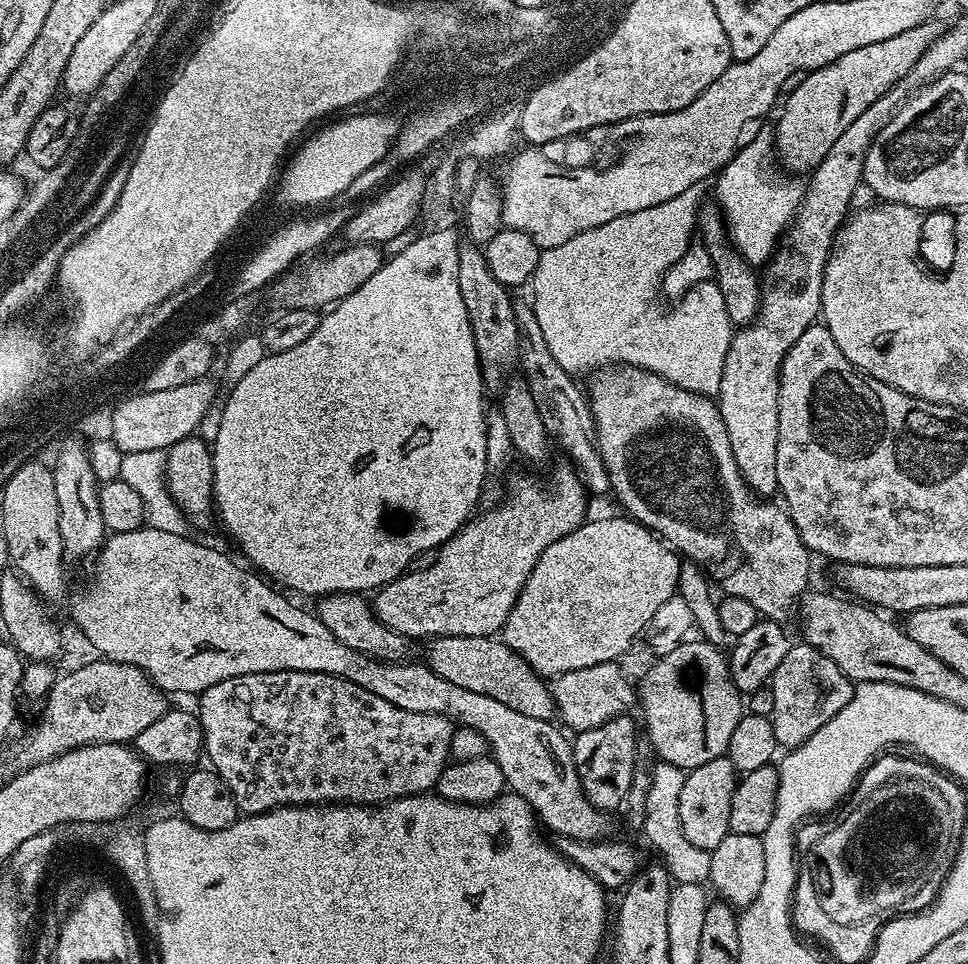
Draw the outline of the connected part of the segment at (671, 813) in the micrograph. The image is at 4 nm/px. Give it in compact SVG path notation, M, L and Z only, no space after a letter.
M660 762L657 765L650 772L651 784L650 790L647 791L646 806L644 807L642 834L645 834L647 840L658 850L669 877L676 884L703 885L709 878L712 854L690 845L686 834L682 833L682 822L679 821L679 795L682 794L685 773L683 769L672 764Z

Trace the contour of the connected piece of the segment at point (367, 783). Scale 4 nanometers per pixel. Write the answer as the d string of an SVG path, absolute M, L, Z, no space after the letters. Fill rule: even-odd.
M278 670L262 674L242 674L234 678L226 678L226 682L214 682L207 690L199 693L200 725L204 731L204 752L207 763L230 786L230 794L234 794L234 802L241 813L253 816L269 812L275 808L295 808L297 804L367 804L375 806L385 800L396 800L399 796L419 796L433 791L442 774L442 770L450 763L452 751L450 742L454 731L453 721L442 714L426 714L402 710L386 698L378 698L378 694L370 694L359 688L354 682L344 680L341 676L328 676L324 672L303 672L302 670Z

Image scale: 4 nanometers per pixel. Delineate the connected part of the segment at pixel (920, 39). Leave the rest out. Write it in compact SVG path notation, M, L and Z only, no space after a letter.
M929 18L910 30L902 30L902 34L894 34L894 38L886 38L886 42L862 46L862 50L850 50L850 54L842 54L842 58L834 58L834 62L807 73L802 86L783 97L782 107L779 109L780 121L776 124L776 132L774 131L774 152L779 163L781 160L786 167L793 168L788 169L793 173L811 173L822 162L822 158L826 158L830 146L834 146L834 141L844 133L846 126L850 126L850 122L854 122L854 118L858 118L858 114L862 114L866 106L874 106L874 102L878 102L882 94L891 90L903 76L910 74L914 62L918 62L918 58L926 54L934 41L942 38L945 30L945 25L940 25L936 18Z

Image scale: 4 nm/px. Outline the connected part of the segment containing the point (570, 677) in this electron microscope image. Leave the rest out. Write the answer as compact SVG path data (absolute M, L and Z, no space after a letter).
M616 662L586 666L586 670L570 670L551 681L552 697L559 719L564 719L565 729L572 728L571 731L577 733L600 728L606 721L625 715L629 711L628 707L637 703L638 696L633 681L631 684L624 677L620 666Z

